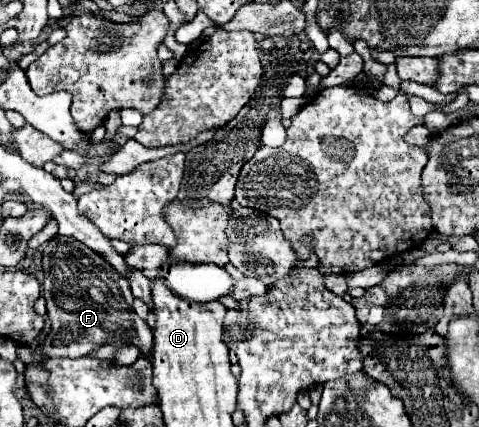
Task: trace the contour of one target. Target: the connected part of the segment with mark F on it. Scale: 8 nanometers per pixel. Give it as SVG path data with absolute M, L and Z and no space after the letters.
M57 235L53 237L43 251L43 297L47 301L47 317L51 319L51 333L47 335L45 343L43 343L43 351L41 357L51 359L51 357L85 357L91 355L93 351L97 351L101 345L109 343L115 347L127 347L127 345L135 345L139 351L149 351L153 345L153 337L151 337L151 329L149 325L133 311L133 293L129 287L129 281L125 277L121 277L111 265L107 265L107 261L95 253L93 249L89 249L87 245L83 245L81 241L73 239L73 237L63 237Z

